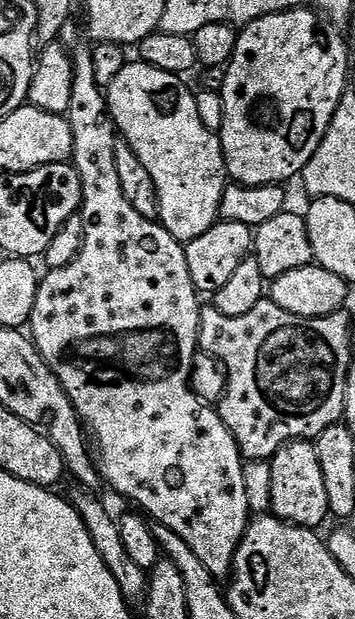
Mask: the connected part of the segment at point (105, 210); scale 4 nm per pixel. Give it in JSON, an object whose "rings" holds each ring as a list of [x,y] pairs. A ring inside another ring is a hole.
{"rings":[[[80,39],[77,45],[70,49],[72,70],[74,71],[74,88],[72,94],[70,94],[70,107],[66,114],[70,123],[70,131],[74,135],[71,164],[76,166],[78,175],[82,179],[84,242],[78,251],[78,255],[69,265],[61,269],[48,269],[41,276],[38,295],[34,299],[30,336],[41,353],[42,359],[49,365],[50,371],[61,381],[66,395],[71,399],[77,415],[83,421],[85,430],[90,434],[91,440],[96,440],[94,449],[96,453],[97,451],[100,452],[100,457],[98,455],[98,468],[101,478],[107,484],[108,481],[112,484],[114,492],[129,497],[136,505],[141,505],[141,507],[136,507],[143,510],[155,524],[166,526],[170,531],[174,531],[174,535],[178,535],[178,539],[183,539],[190,546],[190,551],[194,551],[194,555],[198,555],[199,561],[206,566],[206,571],[210,571],[210,575],[214,575],[218,579],[224,579],[231,574],[232,557],[238,551],[244,533],[248,530],[250,524],[250,510],[246,499],[246,482],[242,480],[245,458],[240,456],[238,443],[234,439],[234,435],[230,435],[230,431],[224,420],[220,418],[219,412],[209,402],[203,401],[191,387],[192,364],[200,344],[201,298],[190,279],[190,267],[186,267],[184,245],[172,238],[164,230],[159,220],[138,215],[138,211],[134,211],[134,207],[130,207],[126,194],[122,192],[122,183],[118,180],[118,167],[114,164],[114,151],[118,144],[118,130],[112,114],[108,111],[108,98],[105,90],[98,83],[98,79],[94,79],[92,47],[93,42],[91,40]]]}

